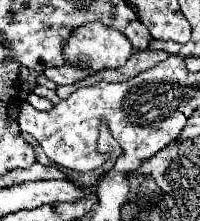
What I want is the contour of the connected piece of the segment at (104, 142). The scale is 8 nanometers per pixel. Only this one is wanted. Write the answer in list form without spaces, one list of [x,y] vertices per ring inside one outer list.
[[[106,122],[100,124],[100,152],[108,154],[108,160],[106,160],[106,164],[102,166],[102,170],[110,170],[110,168],[114,166],[114,160],[122,154],[122,148],[120,148],[120,144],[114,140],[114,136],[110,134]]]

